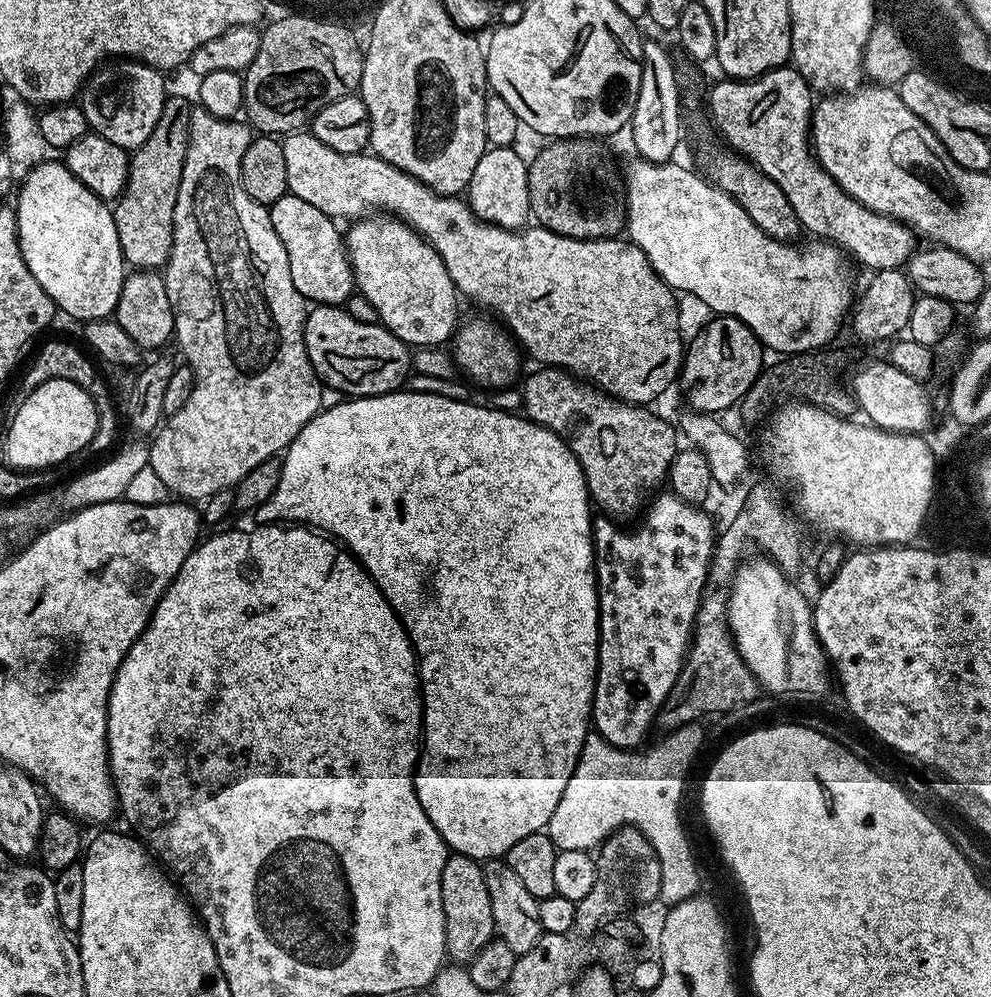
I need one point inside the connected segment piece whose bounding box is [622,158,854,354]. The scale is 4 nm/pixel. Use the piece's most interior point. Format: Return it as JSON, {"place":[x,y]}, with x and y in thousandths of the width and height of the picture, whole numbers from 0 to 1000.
{"place":[704,240]}

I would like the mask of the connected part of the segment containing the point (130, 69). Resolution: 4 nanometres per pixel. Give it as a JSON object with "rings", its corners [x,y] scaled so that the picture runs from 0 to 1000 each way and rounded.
{"rings":[[[117,58],[106,62],[85,81],[85,87],[79,93],[79,103],[87,114],[90,129],[96,135],[136,150],[151,138],[155,126],[159,126],[159,117],[163,114],[165,101],[172,95],[172,89],[165,85],[166,73],[160,68],[152,68],[141,60]]]}

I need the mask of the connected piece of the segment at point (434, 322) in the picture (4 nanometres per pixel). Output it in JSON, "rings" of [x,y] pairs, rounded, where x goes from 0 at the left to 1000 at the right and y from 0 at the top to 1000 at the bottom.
{"rings":[[[372,215],[360,220],[352,229],[355,230],[349,233],[349,248],[351,262],[355,265],[355,280],[362,296],[369,298],[377,311],[381,311],[383,324],[393,329],[407,345],[421,350],[451,346],[462,328],[462,294],[446,259],[436,246],[416,226],[395,215]]]}

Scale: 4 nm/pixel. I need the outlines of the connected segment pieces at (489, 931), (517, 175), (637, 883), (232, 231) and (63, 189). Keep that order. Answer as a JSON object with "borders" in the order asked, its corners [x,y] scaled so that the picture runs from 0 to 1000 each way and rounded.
{"borders":[[[[463,857],[453,858],[446,873],[446,917],[448,949],[453,964],[475,965],[502,938],[485,864]]],[[[493,147],[486,154],[482,166],[478,166],[478,179],[474,179],[470,190],[470,204],[476,214],[484,220],[501,225],[504,229],[525,231],[534,220],[533,207],[533,164],[521,153],[520,147]]],[[[631,828],[619,835],[609,843],[603,852],[601,865],[601,884],[595,889],[595,897],[591,901],[580,904],[580,934],[589,939],[597,939],[606,934],[612,923],[631,918],[634,911],[642,911],[645,907],[654,907],[666,898],[668,889],[668,869],[664,865],[664,857],[658,846],[648,837],[648,832]]],[[[205,106],[195,107],[192,118],[192,146],[188,150],[188,162],[184,166],[184,183],[180,187],[180,203],[176,207],[174,250],[170,256],[170,263],[163,270],[163,276],[178,324],[176,345],[182,348],[182,353],[186,356],[183,357],[185,364],[194,370],[196,391],[188,407],[184,407],[180,415],[169,418],[152,438],[149,463],[149,468],[155,471],[155,475],[159,475],[159,479],[163,479],[171,494],[190,504],[205,504],[210,498],[220,495],[220,491],[237,489],[261,464],[282,458],[291,448],[291,444],[301,435],[301,431],[305,431],[305,427],[309,427],[309,423],[313,423],[313,419],[317,419],[325,409],[325,393],[328,386],[315,370],[307,342],[309,302],[305,295],[301,295],[301,291],[297,291],[297,279],[293,279],[293,262],[289,259],[289,251],[285,247],[285,242],[281,240],[281,235],[276,235],[276,223],[272,223],[270,209],[256,203],[256,199],[248,195],[242,182],[244,154],[248,154],[255,138],[255,129],[245,119],[218,116]]],[[[45,159],[29,171],[19,189],[20,198],[14,204],[18,243],[22,259],[30,275],[34,275],[38,287],[46,291],[60,312],[62,309],[67,316],[74,317],[80,323],[110,320],[119,307],[119,295],[123,295],[127,276],[127,262],[119,243],[113,209],[96,197],[82,181],[75,179],[75,175],[71,175],[71,171],[60,159]]]]}

